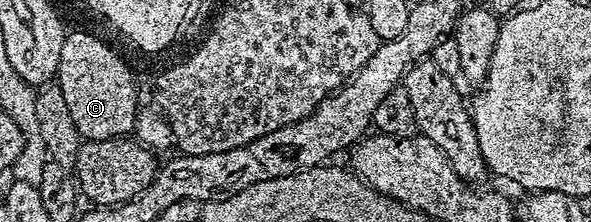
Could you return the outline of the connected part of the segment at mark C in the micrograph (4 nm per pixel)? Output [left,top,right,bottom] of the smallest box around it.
[56,32,140,141]

